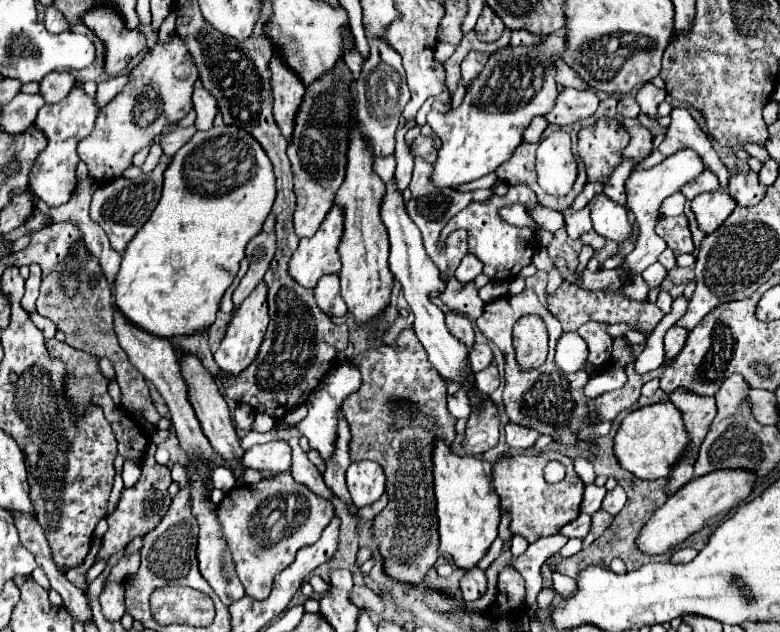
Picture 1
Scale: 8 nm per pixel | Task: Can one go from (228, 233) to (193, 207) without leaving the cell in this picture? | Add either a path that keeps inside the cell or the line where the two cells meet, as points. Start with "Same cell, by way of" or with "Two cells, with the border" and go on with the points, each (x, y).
Same cell, by way of (216, 221)

